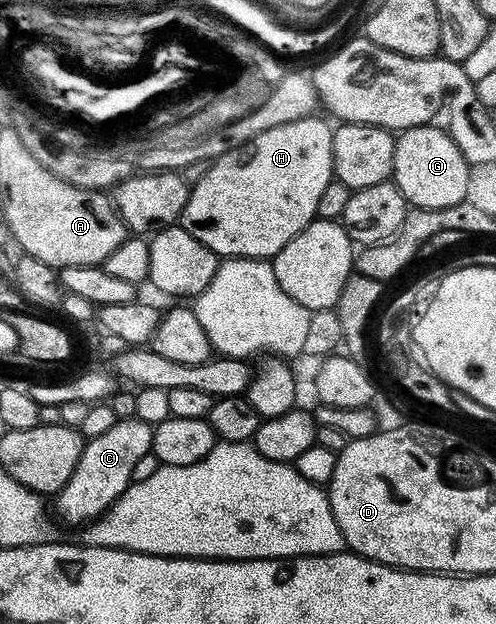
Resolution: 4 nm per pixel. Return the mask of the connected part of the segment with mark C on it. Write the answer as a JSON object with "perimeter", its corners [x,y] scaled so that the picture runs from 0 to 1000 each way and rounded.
{"perimeter":[[[246,670],[234,675],[206,699],[190,699],[169,710],[165,737],[157,737],[157,750],[149,750],[149,763],[111,793],[111,829],[139,837],[145,843],[167,845],[192,837],[204,824],[212,824],[246,795],[256,779],[264,779],[270,744],[286,737],[286,731],[302,726],[306,718],[306,683],[286,673]]]}

